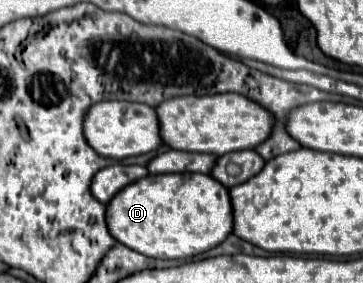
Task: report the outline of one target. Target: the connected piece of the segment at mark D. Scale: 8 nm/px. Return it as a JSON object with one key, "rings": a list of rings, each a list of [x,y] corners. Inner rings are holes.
{"rings":[[[168,173],[168,175],[148,175],[136,185],[128,185],[112,197],[106,205],[106,225],[110,235],[130,249],[156,259],[188,259],[204,253],[218,243],[222,243],[232,233],[232,205],[230,195],[224,185],[202,173]]]}

